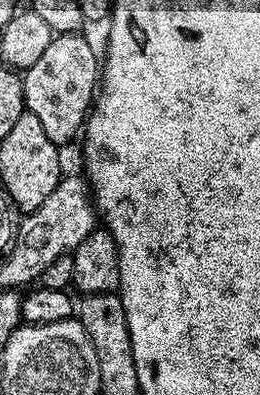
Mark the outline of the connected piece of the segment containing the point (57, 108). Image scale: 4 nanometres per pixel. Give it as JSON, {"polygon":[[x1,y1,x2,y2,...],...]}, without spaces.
{"polygon":[[77,32,55,34,41,58,21,73,26,111,36,114,44,134,59,146,79,139,100,88,100,56,84,37]]}

